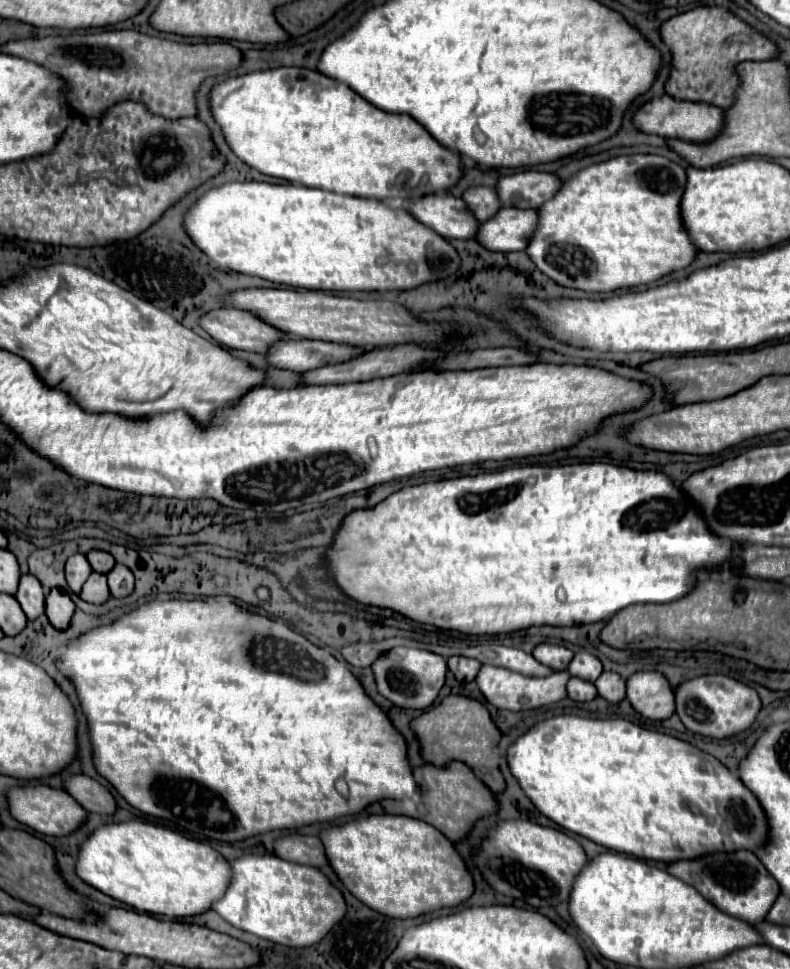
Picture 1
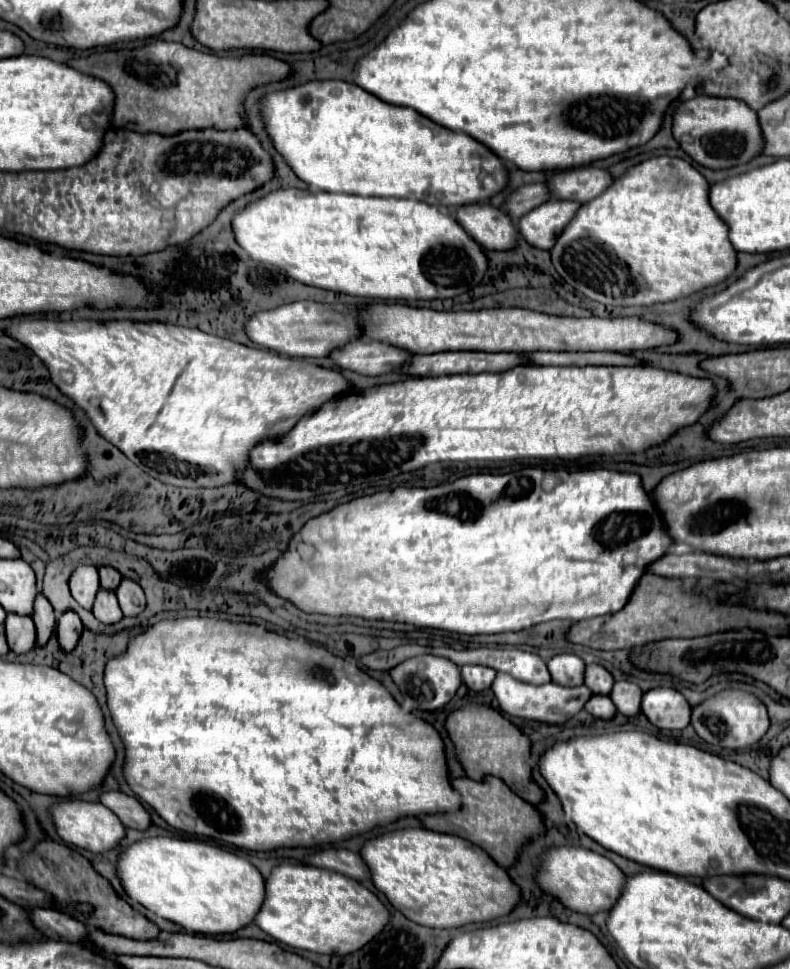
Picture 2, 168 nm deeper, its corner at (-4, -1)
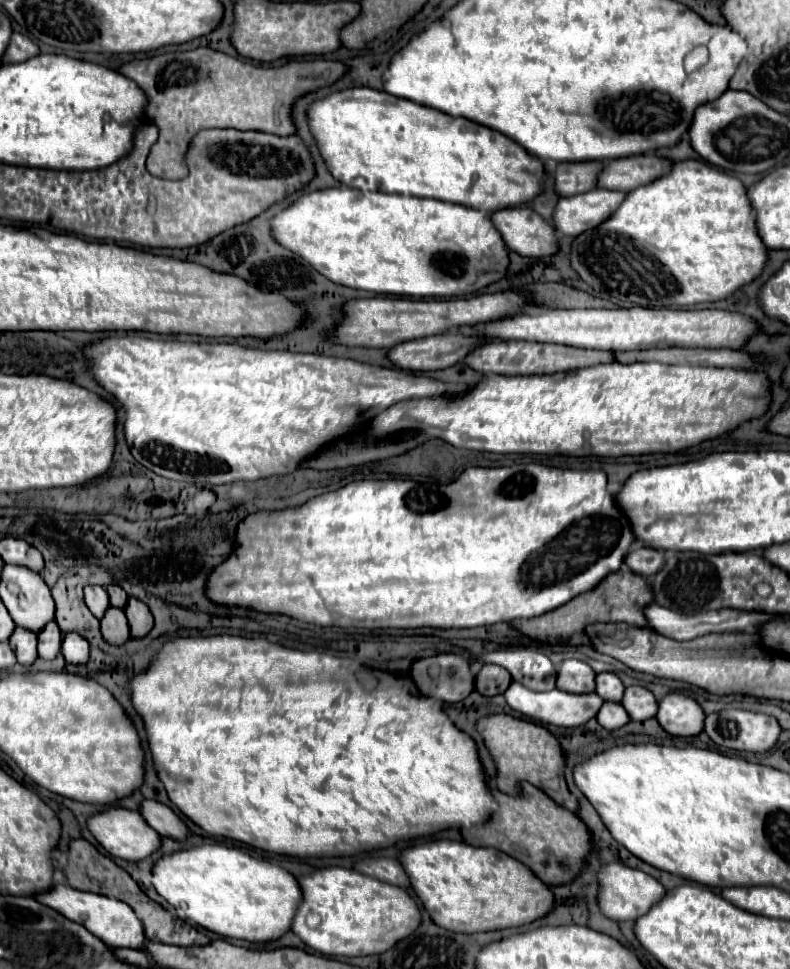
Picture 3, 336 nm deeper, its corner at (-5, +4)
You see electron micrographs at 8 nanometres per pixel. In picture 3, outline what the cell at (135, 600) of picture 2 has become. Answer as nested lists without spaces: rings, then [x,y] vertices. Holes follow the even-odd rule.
[[[129,597],[127,605],[125,605],[125,615],[129,619],[129,627],[131,627],[133,637],[143,637],[151,631],[153,615],[143,601],[139,601],[135,597]]]

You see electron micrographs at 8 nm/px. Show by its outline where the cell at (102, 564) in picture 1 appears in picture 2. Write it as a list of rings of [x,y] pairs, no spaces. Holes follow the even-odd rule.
[[[108,566],[98,568],[98,572],[100,572],[100,586],[102,586],[104,590],[116,590],[116,586],[118,586],[120,580],[122,580],[120,572],[114,570],[114,568],[108,568]]]

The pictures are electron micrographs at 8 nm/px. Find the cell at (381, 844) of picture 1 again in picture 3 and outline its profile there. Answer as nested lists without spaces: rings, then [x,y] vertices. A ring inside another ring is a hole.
[[[433,839],[405,847],[399,863],[431,921],[443,929],[479,933],[521,927],[553,907],[553,893],[523,863],[499,849]]]

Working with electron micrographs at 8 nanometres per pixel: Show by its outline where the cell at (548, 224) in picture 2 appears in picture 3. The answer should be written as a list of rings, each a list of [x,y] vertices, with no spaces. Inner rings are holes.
[[[591,189],[587,193],[563,197],[557,201],[551,217],[551,225],[557,233],[575,237],[587,229],[593,229],[597,221],[607,217],[615,205],[623,201],[623,193],[607,189]]]

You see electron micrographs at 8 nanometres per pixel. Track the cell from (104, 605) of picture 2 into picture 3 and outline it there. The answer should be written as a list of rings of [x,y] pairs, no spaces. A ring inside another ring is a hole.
[[[109,607],[101,617],[101,633],[113,645],[125,643],[129,639],[129,625],[125,611],[119,607]]]

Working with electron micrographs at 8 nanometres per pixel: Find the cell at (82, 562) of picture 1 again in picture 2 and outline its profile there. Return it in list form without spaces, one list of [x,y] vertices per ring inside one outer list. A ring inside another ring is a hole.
[[[80,566],[80,568],[76,568],[76,572],[70,578],[70,592],[72,592],[74,600],[82,608],[92,610],[92,604],[94,604],[98,588],[100,588],[98,570],[94,566]]]

